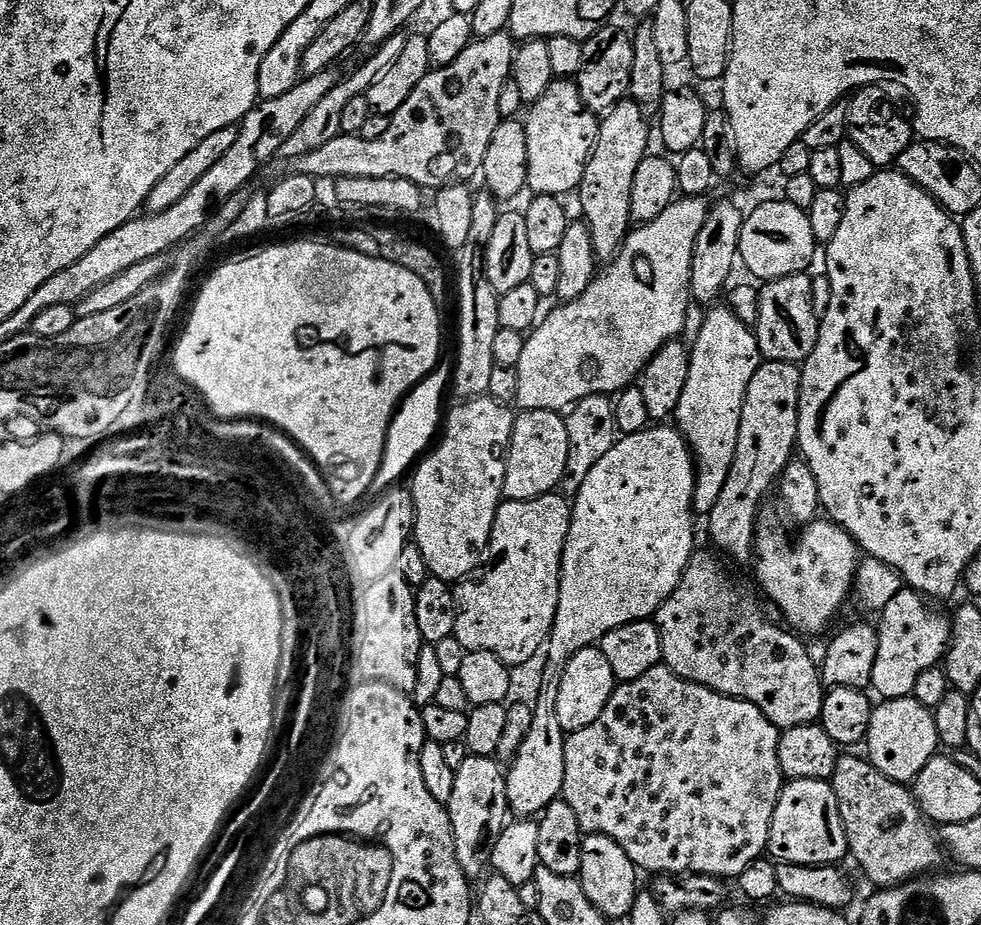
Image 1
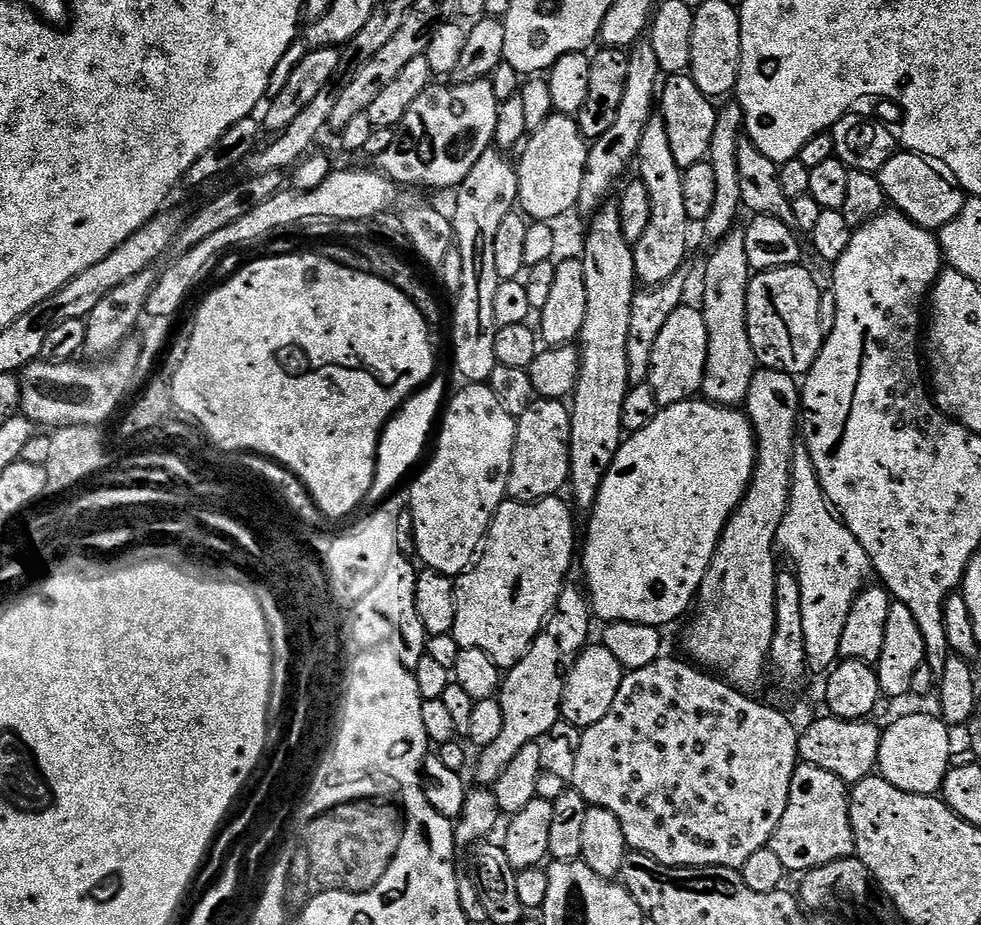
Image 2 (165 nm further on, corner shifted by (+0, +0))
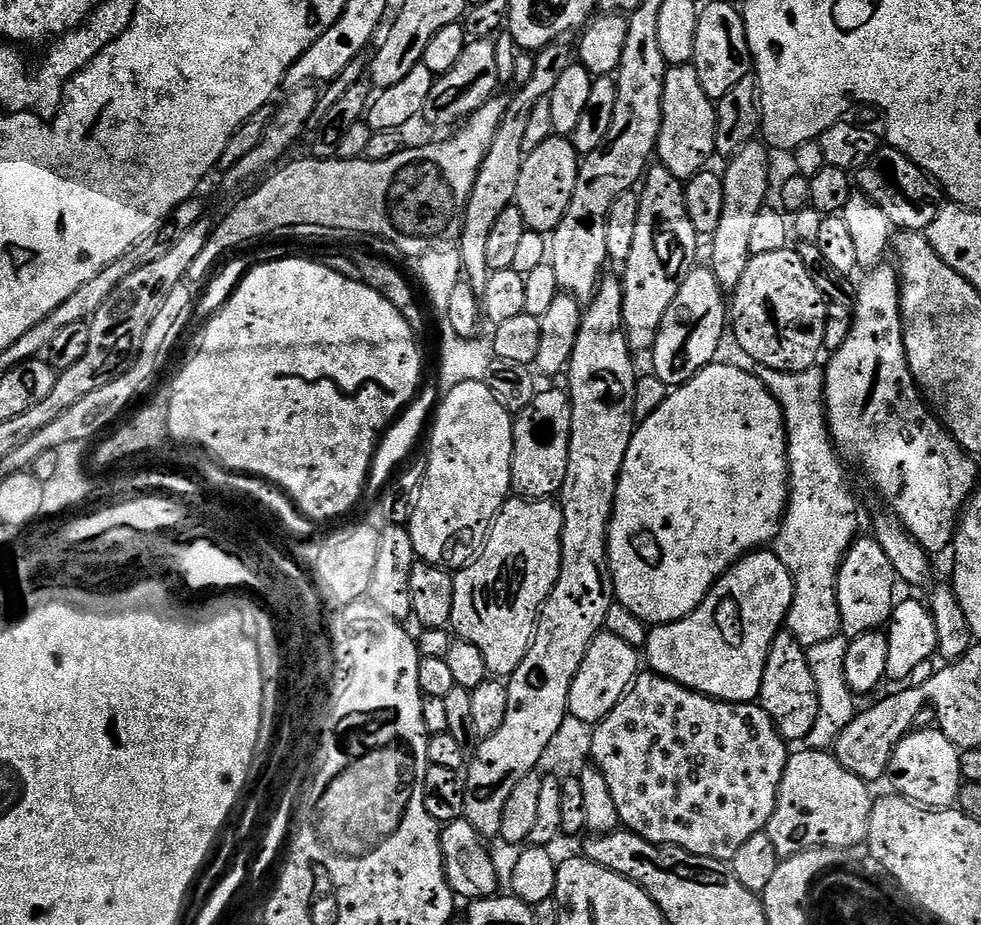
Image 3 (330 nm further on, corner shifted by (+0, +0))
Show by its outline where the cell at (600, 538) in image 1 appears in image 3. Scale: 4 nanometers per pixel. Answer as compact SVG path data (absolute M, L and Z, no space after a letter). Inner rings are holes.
M720 363L706 365L697 376L690 378L690 382L686 382L681 388L671 389L666 402L662 402L662 406L658 406L658 410L654 410L650 418L639 421L626 450L626 458L622 462L612 521L608 523L608 568L612 571L615 603L626 606L630 614L634 614L649 626L685 620L703 602L706 594L710 594L718 578L724 576L733 564L749 552L763 549L775 541L780 533L780 523L784 520L784 511L788 508L788 435L784 429L782 410L755 371L747 372L736 364Z

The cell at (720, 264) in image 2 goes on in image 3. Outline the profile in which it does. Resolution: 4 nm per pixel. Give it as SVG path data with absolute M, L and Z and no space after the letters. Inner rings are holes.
M763 143L747 144L727 161L728 169L722 172L725 197L718 228L710 236L714 244L714 258L710 267L714 278L718 278L721 288L728 294L736 291L738 282L742 282L742 274L746 274L748 261L753 257L750 229L758 214L766 207L767 200L764 199L768 196L768 155L769 149Z

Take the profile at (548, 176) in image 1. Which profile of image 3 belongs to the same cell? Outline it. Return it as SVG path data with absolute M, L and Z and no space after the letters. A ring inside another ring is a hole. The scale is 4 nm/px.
M552 135L538 150L527 153L524 165L518 174L518 190L515 204L522 210L526 226L534 232L551 234L562 222L574 194L576 179L580 173L581 157L576 155L576 147L571 139Z

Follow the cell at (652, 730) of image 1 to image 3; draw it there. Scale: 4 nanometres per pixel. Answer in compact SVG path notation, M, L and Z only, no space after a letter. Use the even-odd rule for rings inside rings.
M648 670L637 675L636 681L618 702L618 706L614 706L614 710L610 710L606 719L595 725L591 763L600 771L602 778L606 778L606 783L610 785L610 795L614 797L614 806L618 806L618 818L627 831L638 834L651 844L681 848L695 856L731 862L734 854L738 854L739 848L749 838L754 838L754 834L767 829L770 818L774 814L776 795L780 792L782 774L786 770L789 755L789 745L780 737L780 731L774 726L770 714L766 714L766 710L761 708L759 703L731 704L725 700L712 700L700 692L690 690L678 682L667 680L665 676L657 676L655 672Z

